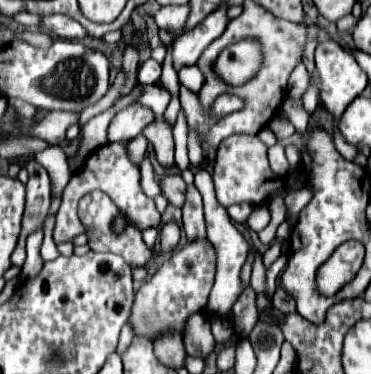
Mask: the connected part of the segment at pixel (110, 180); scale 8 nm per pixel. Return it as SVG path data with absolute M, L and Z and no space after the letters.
M107 143L99 149L95 149L83 163L83 167L79 171L73 173L71 181L67 183L65 191L63 191L63 199L61 199L61 207L57 213L57 223L55 223L55 243L63 243L63 241L71 241L73 237L85 233L83 223L77 217L77 201L85 195L91 193L93 189L101 189L105 191L111 201L117 205L117 209L121 213L125 213L129 217L129 223L133 227L137 227L139 231L145 231L149 227L159 227L161 225L161 213L157 211L153 199L149 199L141 185L139 185L139 167L133 165L127 157L127 147L123 143Z

